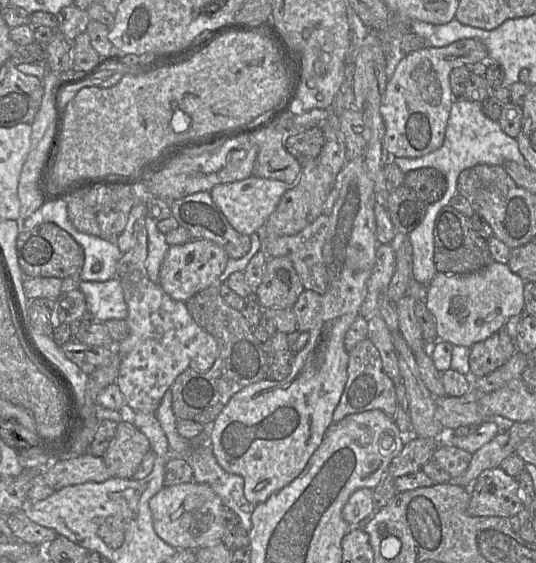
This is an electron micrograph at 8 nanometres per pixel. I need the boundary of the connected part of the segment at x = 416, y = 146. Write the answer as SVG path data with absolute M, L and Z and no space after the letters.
M461 39L440 48L425 46L408 53L387 81L380 104L388 152L394 157L417 158L440 148L455 100L449 81L451 70L487 61L488 50L476 39Z

